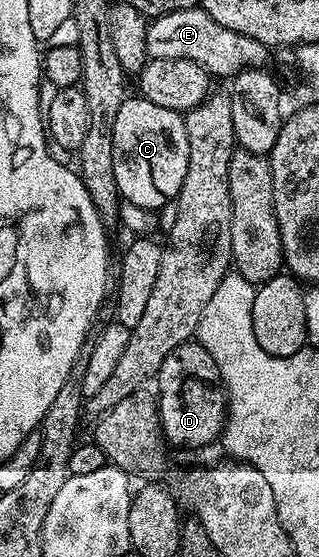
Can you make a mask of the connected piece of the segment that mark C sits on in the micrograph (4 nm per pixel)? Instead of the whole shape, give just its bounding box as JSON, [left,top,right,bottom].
[112,94,188,210]

